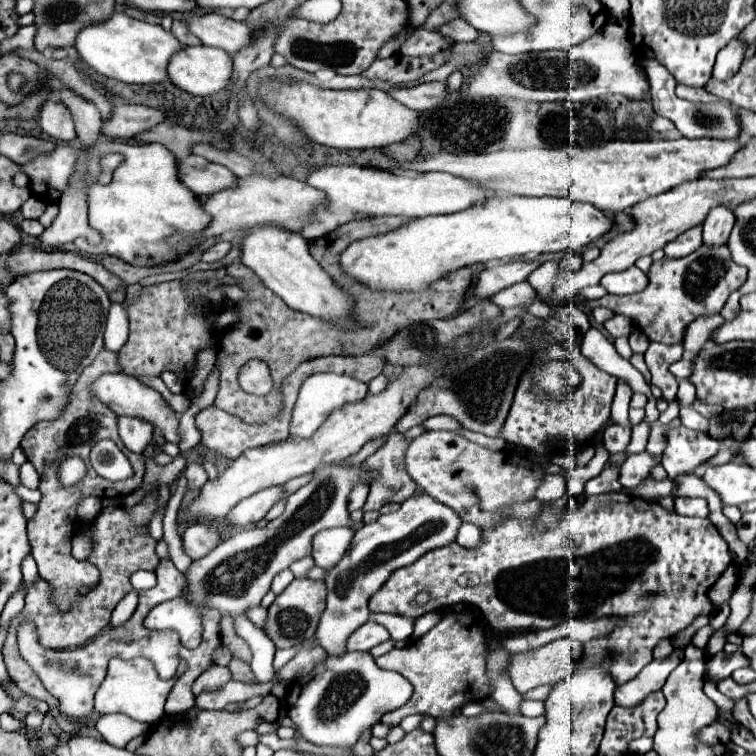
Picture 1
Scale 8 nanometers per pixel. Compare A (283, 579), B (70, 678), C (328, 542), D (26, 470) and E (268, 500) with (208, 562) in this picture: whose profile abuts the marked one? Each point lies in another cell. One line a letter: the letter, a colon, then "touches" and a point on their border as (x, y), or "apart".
A: touches (275, 576)
B: touches (163, 602)
C: touches (327, 528)
D: apart
E: touches (246, 527)

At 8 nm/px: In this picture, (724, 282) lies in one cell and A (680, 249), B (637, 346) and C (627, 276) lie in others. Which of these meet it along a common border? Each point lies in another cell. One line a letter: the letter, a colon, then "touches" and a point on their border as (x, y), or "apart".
A: touches (685, 256)
B: touches (643, 333)
C: touches (632, 293)

